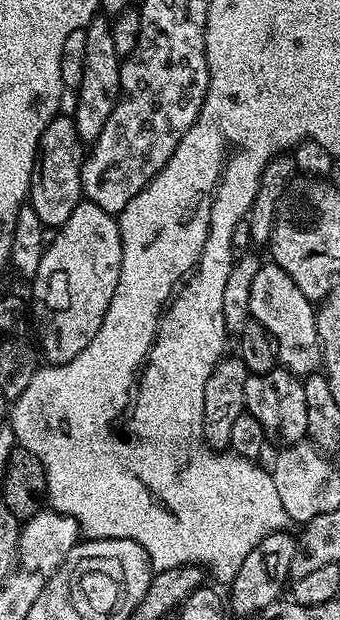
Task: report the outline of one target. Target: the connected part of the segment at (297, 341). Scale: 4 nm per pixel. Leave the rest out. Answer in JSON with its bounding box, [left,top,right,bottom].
[248,261,322,377]

